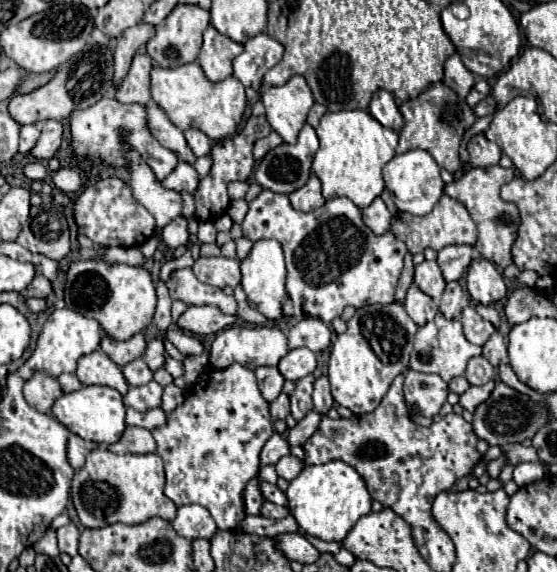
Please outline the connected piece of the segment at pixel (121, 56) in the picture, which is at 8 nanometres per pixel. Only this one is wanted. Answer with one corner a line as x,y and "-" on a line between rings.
139,23
121,35
115,49
115,83
125,77
137,49
145,45
153,35
155,35
155,25
149,23

